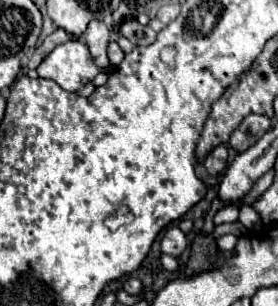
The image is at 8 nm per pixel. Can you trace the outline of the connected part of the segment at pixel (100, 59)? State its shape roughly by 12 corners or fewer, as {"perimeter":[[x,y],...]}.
{"perimeter":[[102,20],[90,22],[84,38],[96,66],[110,64],[106,56],[110,42]]}

